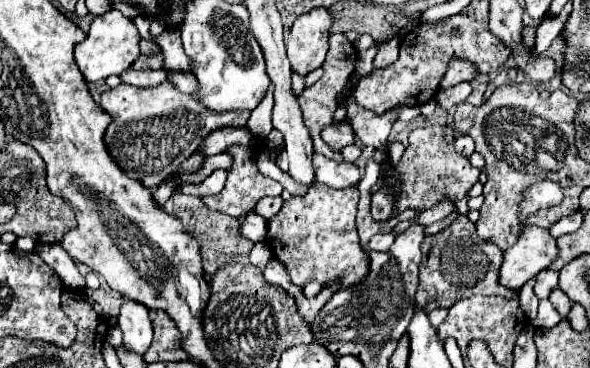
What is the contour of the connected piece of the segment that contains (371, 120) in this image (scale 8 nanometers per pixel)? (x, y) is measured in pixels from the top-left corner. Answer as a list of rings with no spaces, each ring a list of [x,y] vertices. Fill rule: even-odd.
[[[349,91],[345,99],[347,99],[347,123],[353,127],[361,143],[373,145],[375,149],[385,149],[391,127],[397,121],[397,113],[389,111],[387,115],[377,115],[369,109],[359,107],[355,101],[355,91]]]

